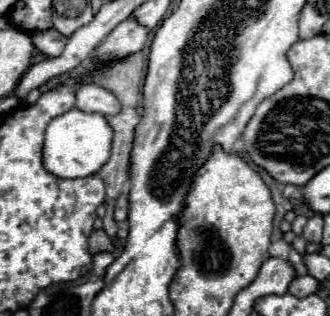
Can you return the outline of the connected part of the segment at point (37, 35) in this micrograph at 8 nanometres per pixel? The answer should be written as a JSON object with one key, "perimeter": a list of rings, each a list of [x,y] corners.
{"perimeter":[[[47,28],[47,30],[35,30],[35,32],[29,32],[29,38],[31,42],[35,44],[35,48],[39,52],[43,52],[45,56],[61,56],[65,44],[67,44],[67,38],[61,36],[55,28]]]}

